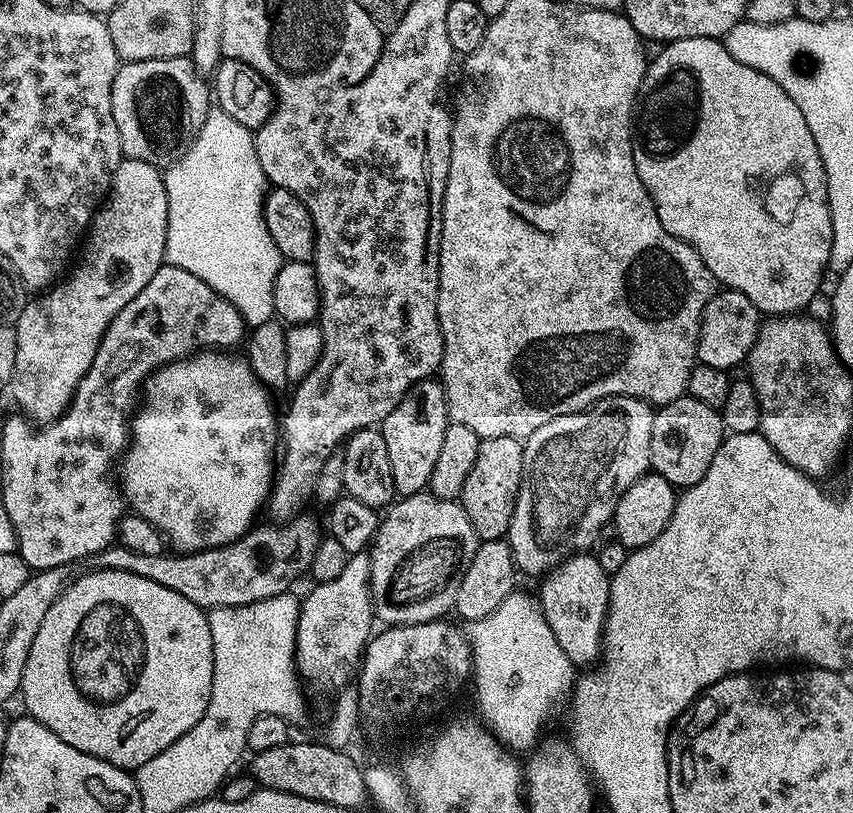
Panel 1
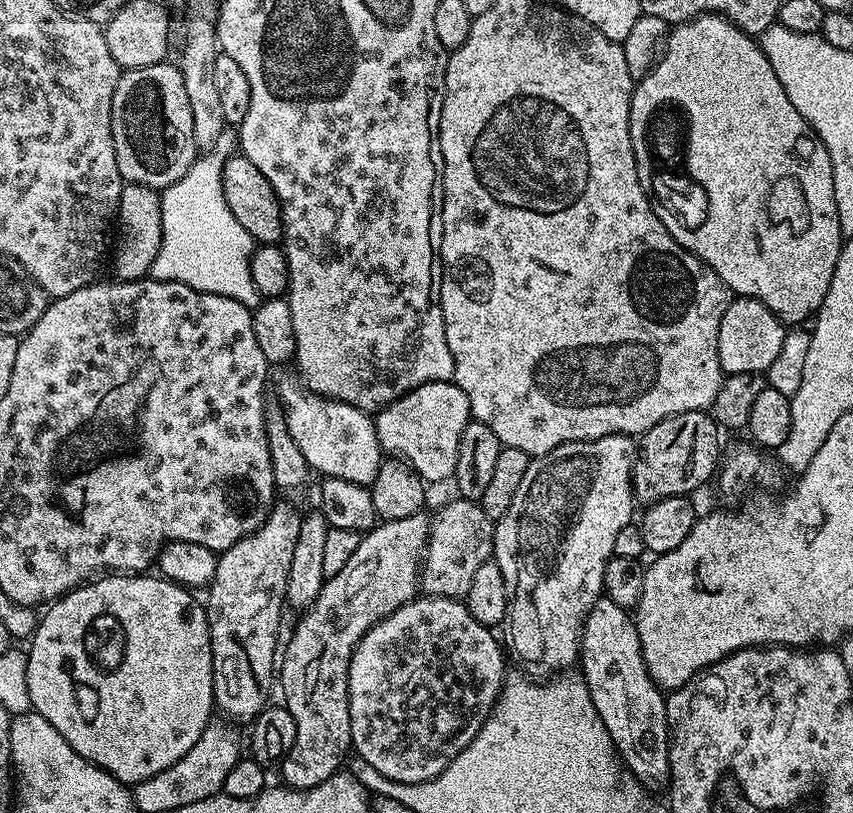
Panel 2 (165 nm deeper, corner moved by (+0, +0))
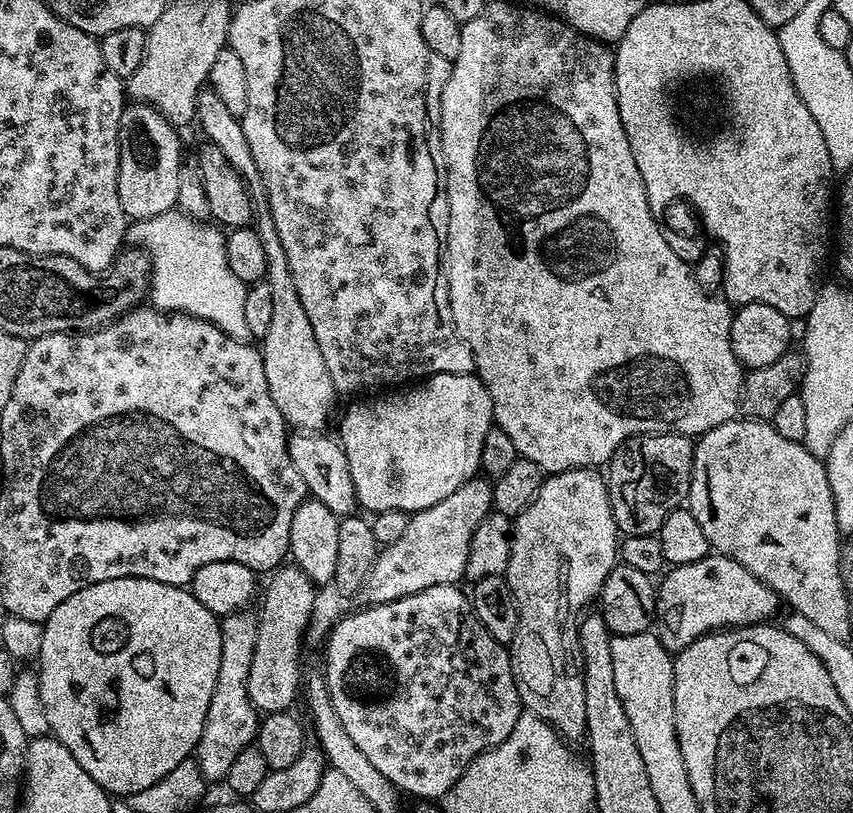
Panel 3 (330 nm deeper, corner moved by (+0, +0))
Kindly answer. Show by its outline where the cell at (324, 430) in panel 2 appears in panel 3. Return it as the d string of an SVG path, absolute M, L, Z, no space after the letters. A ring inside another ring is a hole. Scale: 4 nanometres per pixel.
M203 90L196 99L195 123L200 124L204 131L203 139L218 146L228 165L244 181L249 197L255 201L254 227L258 238L262 238L262 251L266 254L266 282L273 293L272 320L262 337L266 386L270 386L270 398L274 398L274 406L278 406L289 429L320 432L327 429L324 427L332 416L338 393L334 382L330 382L326 362L322 362L322 350L318 350L318 342L314 338L314 329L310 327L310 318L306 318L302 298L298 298L298 290L294 290L294 274L290 274L290 262L286 262L286 250L282 247L282 238L278 238L278 226L274 226L274 218L268 209L264 183L258 174L258 166L254 166L254 154L250 154L250 146L246 143L241 117L230 114L218 94Z

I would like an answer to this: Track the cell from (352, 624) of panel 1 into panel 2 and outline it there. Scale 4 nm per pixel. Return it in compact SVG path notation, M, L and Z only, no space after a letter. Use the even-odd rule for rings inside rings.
M423 511L416 512L414 514L410 514L408 518L398 518L397 521L386 521L377 523L375 528L371 528L370 531L363 533L360 537L360 541L358 542L358 550L354 550L354 554L350 558L350 562L346 562L346 566L342 566L342 570L338 570L338 574L334 574L333 576L327 577L324 581L324 585L322 586L322 590L318 594L318 598L314 598L314 602L309 606L309 608L303 609L302 615L304 616L301 618L300 621L296 624L296 629L292 632L292 637L288 640L288 645L283 645L282 648L282 659L279 661L278 664L278 688L280 684L280 688L284 691L284 700L282 700L283 707L288 708L290 710L290 714L294 718L294 722L296 723L296 733L294 734L294 746L290 746L290 750L287 754L284 755L284 759L280 761L278 765L278 771L280 771L280 776L285 785L290 788L313 788L314 786L318 786L322 782L326 782L335 772L341 771L342 765L340 764L343 762L344 759L347 758L348 752L350 756L350 749L352 748L352 735L350 734L350 702L348 701L348 671L350 670L350 658L352 657L352 652L358 646L358 642L362 639L362 637L367 634L367 632L372 629L378 622L382 622L382 618L386 618L390 614L394 614L394 610L398 610L402 605L407 604L409 600L413 599L417 595L418 592L418 585L420 583L420 569L422 567L422 557L425 555L426 549L428 547L428 530L430 527L430 520L429 517Z

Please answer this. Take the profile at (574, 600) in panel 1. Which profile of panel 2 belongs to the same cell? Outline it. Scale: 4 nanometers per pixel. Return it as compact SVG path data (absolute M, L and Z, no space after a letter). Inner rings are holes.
M612 600L596 601L584 619L580 635L580 659L584 684L590 690L594 710L610 734L621 765L632 771L631 779L649 793L663 793L668 786L668 706L665 693L652 681L640 653L638 630L633 613Z

